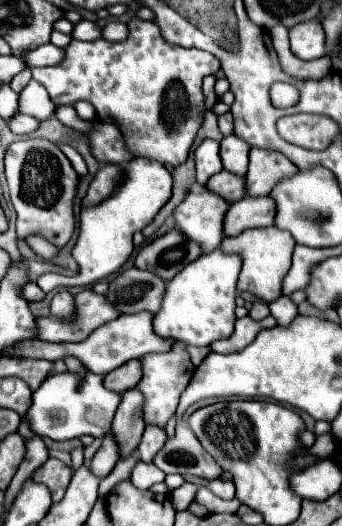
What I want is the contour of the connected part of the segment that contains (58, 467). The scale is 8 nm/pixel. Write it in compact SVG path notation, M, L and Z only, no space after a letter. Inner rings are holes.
M50 457L44 465L40 465L34 471L32 479L36 479L38 483L44 483L50 489L52 499L60 501L68 489L70 479L72 479L72 469L68 465L64 465L60 459Z

